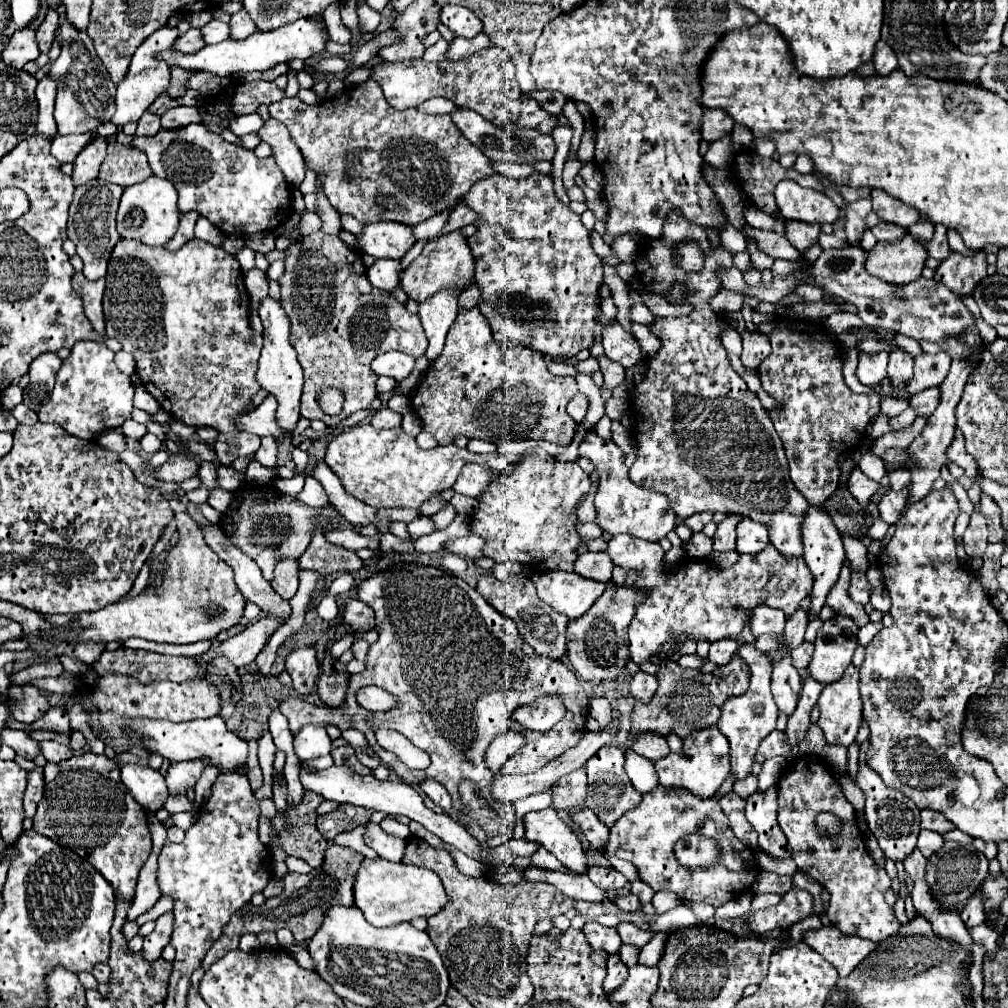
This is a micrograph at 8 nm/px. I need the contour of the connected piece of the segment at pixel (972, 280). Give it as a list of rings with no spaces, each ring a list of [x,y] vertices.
[[[975,250],[973,256],[963,256],[959,252],[951,252],[947,260],[941,260],[941,264],[935,270],[935,280],[941,284],[947,284],[957,296],[971,294],[975,284],[983,280],[987,274],[987,260],[985,250]]]

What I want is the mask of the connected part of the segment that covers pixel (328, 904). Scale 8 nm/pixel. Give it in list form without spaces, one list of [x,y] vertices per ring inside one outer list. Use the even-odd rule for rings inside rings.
[[[329,844],[323,866],[321,870],[313,868],[309,874],[287,874],[283,878],[283,896],[273,896],[267,898],[263,906],[253,906],[251,902],[239,908],[229,924],[223,928],[221,936],[213,942],[209,952],[203,958],[203,968],[211,964],[211,960],[217,960],[225,956],[227,952],[235,950],[239,946],[239,938],[247,932],[263,932],[263,930],[279,930],[279,928],[289,928],[295,936],[297,942],[311,940],[315,932],[321,928],[325,914],[333,906],[353,906],[353,880],[355,880],[355,868],[363,860],[363,854],[347,848],[347,846],[337,846]]]

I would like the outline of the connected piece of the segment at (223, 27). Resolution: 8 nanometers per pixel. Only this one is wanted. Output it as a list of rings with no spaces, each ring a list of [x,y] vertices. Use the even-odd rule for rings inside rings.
[[[211,20],[209,24],[205,24],[203,28],[203,40],[207,42],[207,44],[215,44],[215,42],[221,42],[221,40],[225,40],[225,38],[229,38],[229,24],[225,24],[225,22],[219,22],[219,20]]]

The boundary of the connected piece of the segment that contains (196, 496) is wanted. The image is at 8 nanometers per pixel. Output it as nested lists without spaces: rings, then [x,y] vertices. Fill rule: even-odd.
[[[201,484],[197,490],[187,492],[187,498],[189,498],[193,504],[203,504],[203,502],[207,502],[209,494],[211,494],[211,490],[209,490],[205,484]]]

